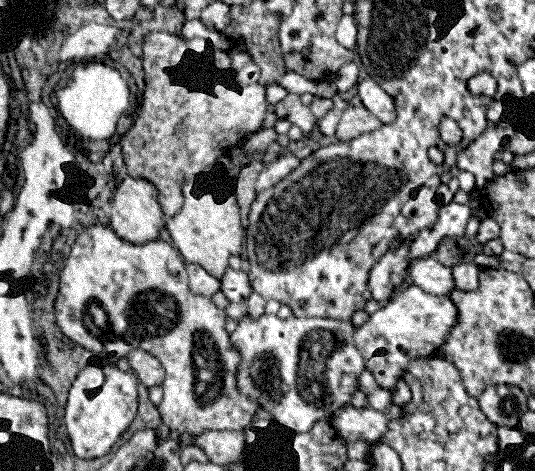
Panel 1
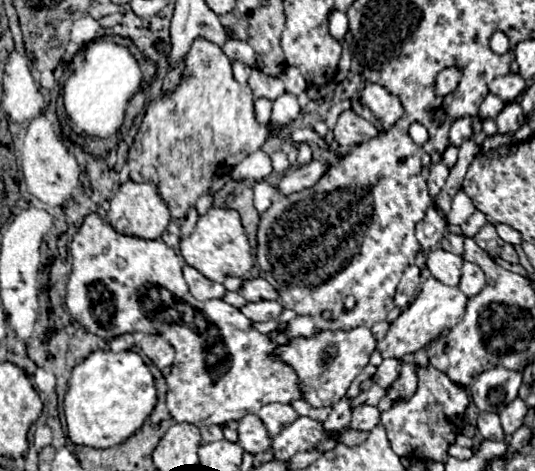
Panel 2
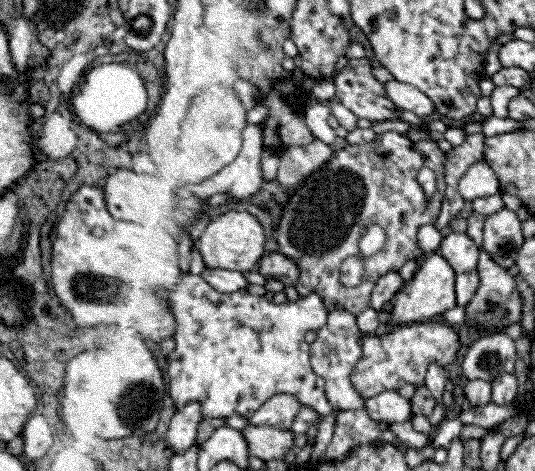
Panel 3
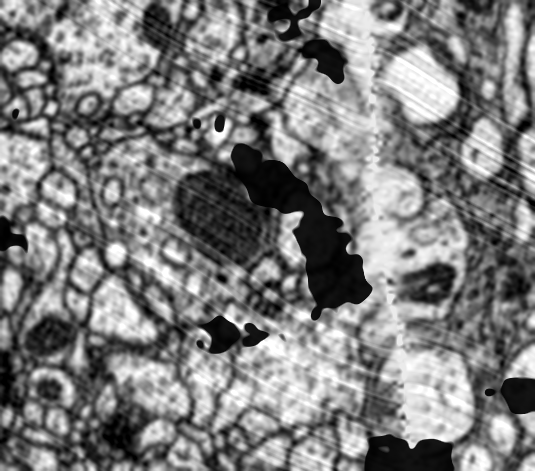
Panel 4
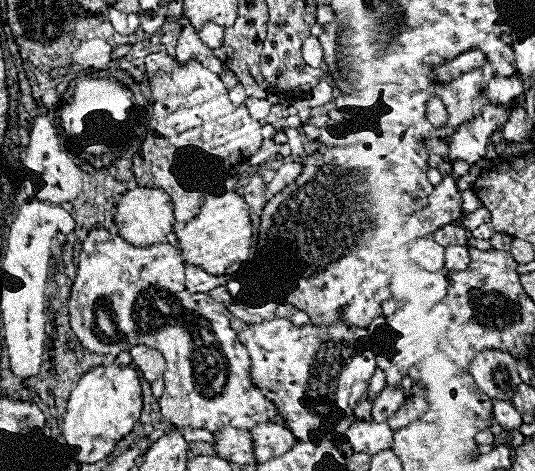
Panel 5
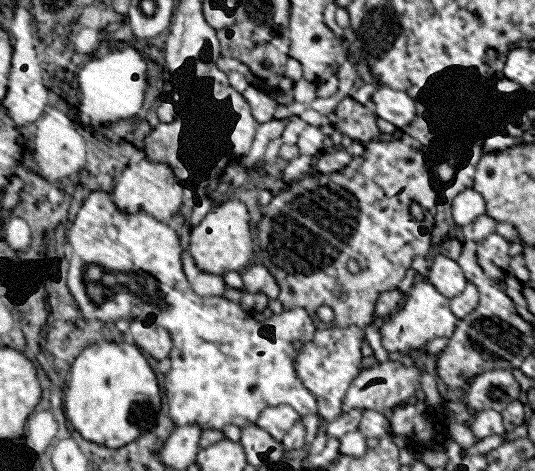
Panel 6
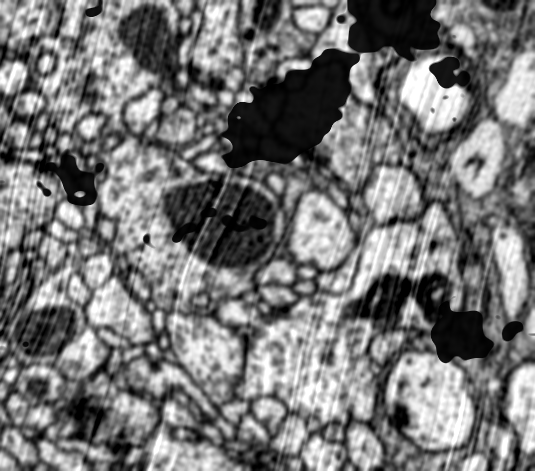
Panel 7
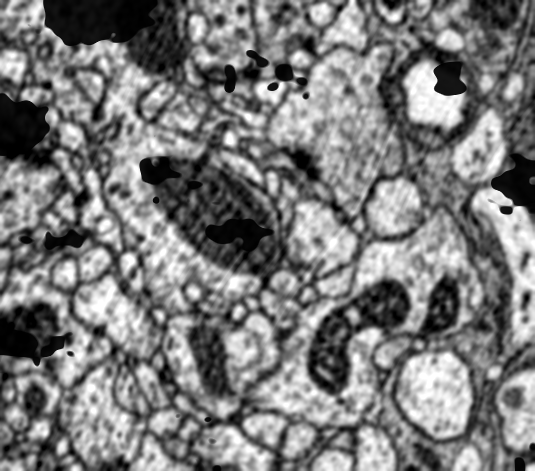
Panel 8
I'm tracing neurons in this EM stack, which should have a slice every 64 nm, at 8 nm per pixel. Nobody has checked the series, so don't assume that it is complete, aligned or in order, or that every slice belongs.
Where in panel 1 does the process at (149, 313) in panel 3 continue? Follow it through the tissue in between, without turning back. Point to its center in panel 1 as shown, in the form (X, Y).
(147, 367)

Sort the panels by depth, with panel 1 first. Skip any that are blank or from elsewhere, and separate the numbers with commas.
1, 5, 8, 2, 7, 6, 4, 3

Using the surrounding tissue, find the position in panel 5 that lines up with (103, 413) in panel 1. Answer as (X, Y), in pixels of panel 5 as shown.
(101, 418)

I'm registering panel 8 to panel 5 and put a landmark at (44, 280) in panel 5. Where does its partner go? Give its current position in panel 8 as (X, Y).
(507, 266)

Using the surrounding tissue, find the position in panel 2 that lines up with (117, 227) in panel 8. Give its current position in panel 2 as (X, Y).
(418, 236)

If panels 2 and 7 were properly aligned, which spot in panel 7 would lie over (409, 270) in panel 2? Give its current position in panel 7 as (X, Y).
(132, 264)

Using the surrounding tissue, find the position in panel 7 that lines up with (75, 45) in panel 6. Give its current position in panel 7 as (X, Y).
(475, 40)

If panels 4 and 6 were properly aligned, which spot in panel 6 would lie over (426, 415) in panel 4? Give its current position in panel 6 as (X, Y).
(113, 405)

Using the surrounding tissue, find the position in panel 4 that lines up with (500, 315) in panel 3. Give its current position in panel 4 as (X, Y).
(44, 343)

